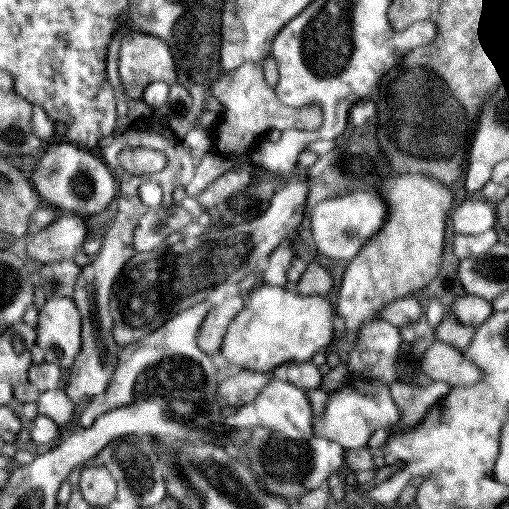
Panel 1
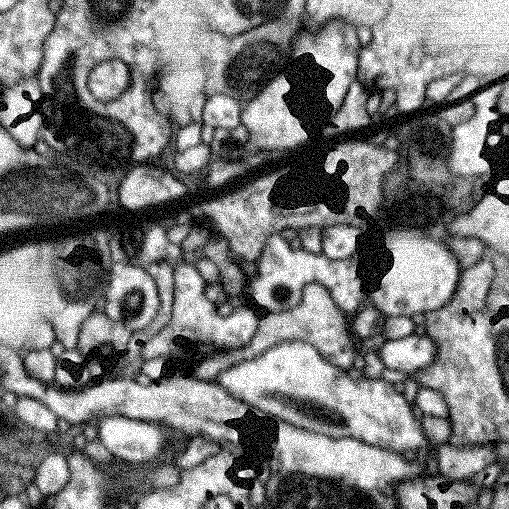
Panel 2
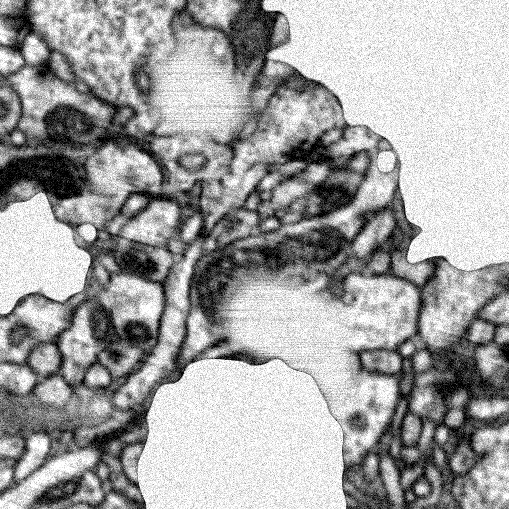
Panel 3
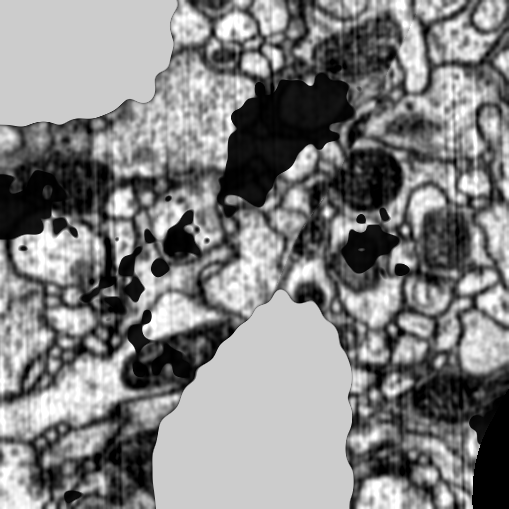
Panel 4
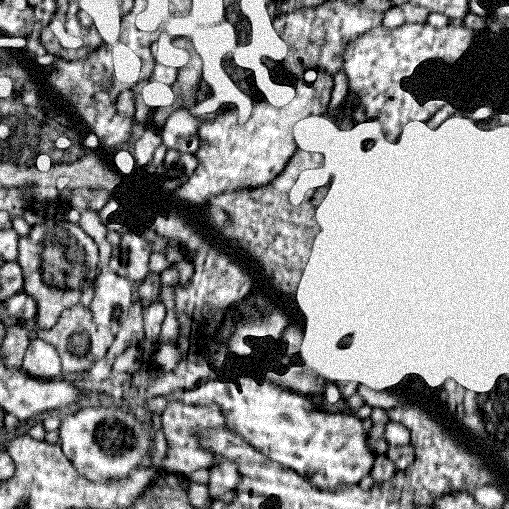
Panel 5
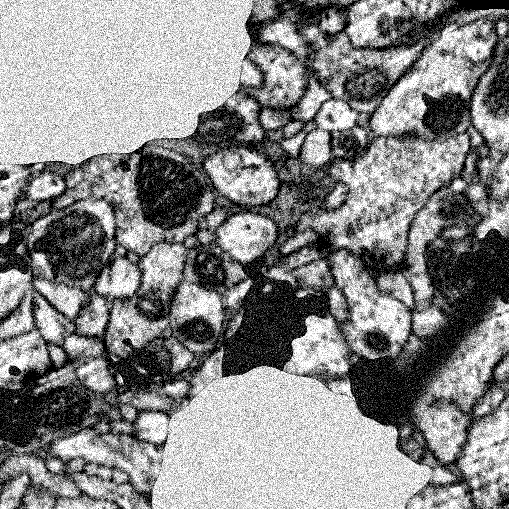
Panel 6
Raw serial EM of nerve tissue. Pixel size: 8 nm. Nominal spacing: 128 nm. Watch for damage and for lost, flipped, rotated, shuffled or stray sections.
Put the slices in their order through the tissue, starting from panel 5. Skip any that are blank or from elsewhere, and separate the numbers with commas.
5, 2, 4, 6, 3, 1

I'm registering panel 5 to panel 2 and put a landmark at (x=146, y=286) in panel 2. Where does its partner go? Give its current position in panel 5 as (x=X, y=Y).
(x=124, y=301)

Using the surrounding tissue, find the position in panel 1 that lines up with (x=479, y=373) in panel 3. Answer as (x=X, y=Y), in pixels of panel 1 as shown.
(x=401, y=381)

